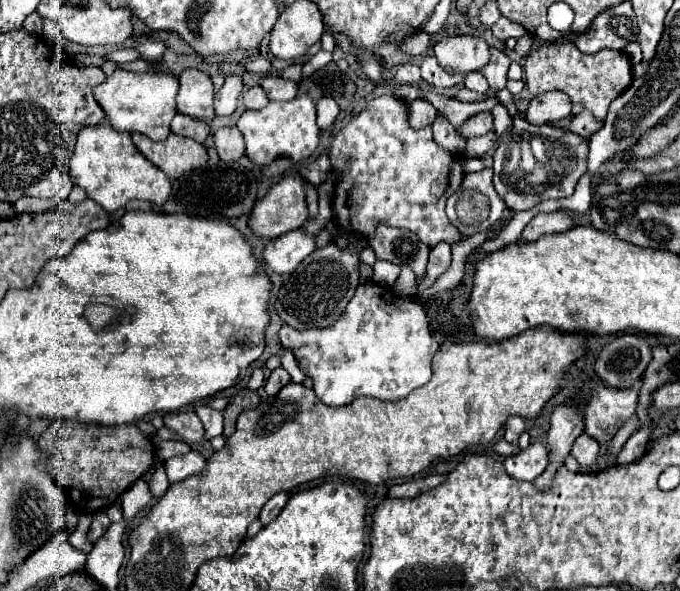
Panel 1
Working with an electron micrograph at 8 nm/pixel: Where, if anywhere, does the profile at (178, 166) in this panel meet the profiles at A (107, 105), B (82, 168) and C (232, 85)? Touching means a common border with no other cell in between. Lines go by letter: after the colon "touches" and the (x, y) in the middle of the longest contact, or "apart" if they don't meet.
A: touches (148, 136)
B: touches (148, 159)
C: apart

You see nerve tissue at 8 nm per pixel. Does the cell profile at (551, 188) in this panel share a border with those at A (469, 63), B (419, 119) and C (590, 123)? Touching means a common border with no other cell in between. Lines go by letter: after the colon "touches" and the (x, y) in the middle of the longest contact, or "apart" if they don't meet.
A: apart
B: apart
C: touches (577, 133)

